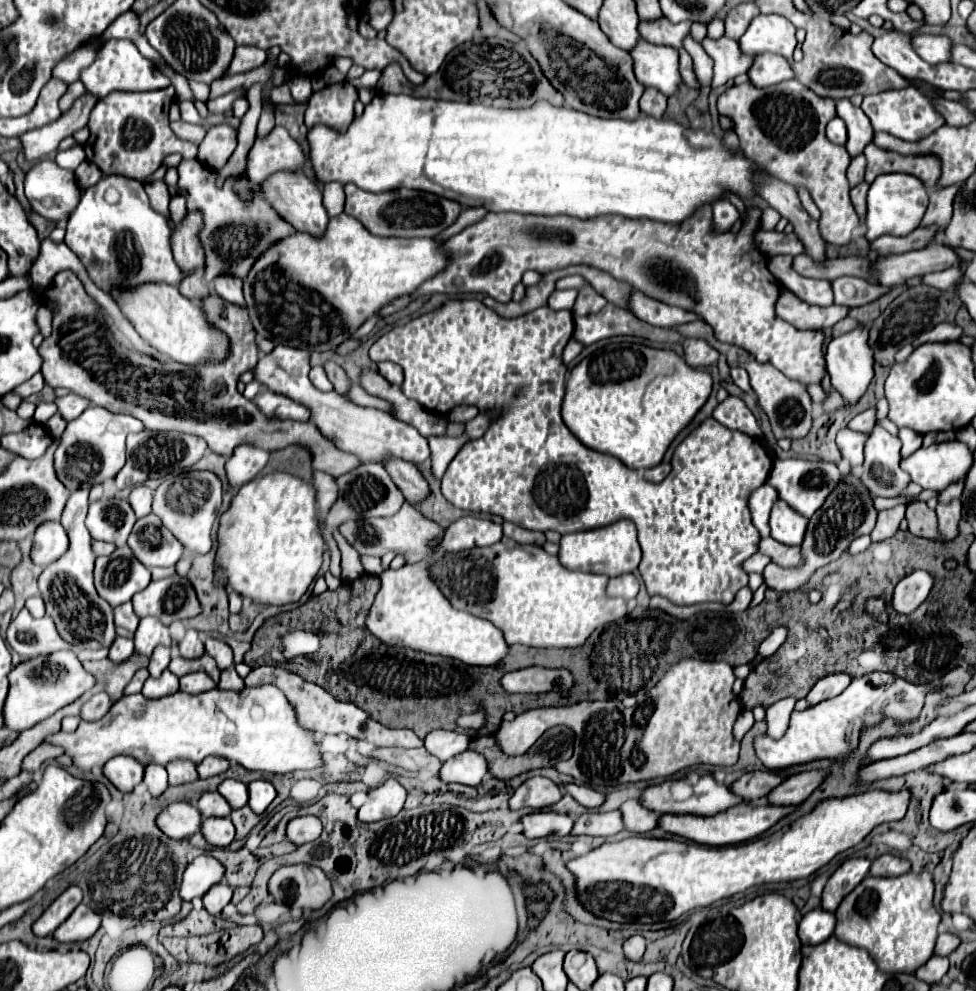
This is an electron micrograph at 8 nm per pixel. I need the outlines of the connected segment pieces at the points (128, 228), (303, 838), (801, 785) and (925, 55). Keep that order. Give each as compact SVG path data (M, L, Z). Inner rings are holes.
M102 176L98 184L82 194L80 206L68 220L64 242L78 254L94 284L104 292L144 282L166 282L179 288L186 276L172 258L168 220L152 210L144 186L124 176ZM96 262L102 262L104 268Z
M298 816L288 822L288 840L296 846L312 842L322 832L322 822L314 816Z
M812 770L812 772L802 772L802 774L796 774L796 776L788 776L778 788L770 790L766 800L768 800L768 804L776 804L776 806L800 804L824 780L824 776L826 774L822 770Z
M916 34L912 36L910 44L914 44L914 50L922 60L928 64L940 64L950 62L950 48L952 42L946 36L930 36L930 34Z

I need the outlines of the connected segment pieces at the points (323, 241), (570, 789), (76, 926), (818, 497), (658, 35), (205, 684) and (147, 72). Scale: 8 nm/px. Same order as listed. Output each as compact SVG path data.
M340 214L336 218L330 218L324 236L310 236L308 232L296 232L294 236L286 236L286 240L278 240L278 244L274 248L270 248L270 252L262 252L262 256L258 256L258 260L254 262L254 268L250 270L250 276L244 278L246 310L248 310L250 322L252 322L252 326L254 326L258 336L268 338L274 344L284 344L284 346L292 346L292 348L304 348L308 352L326 352L326 350L334 350L342 342L346 342L348 336L352 336L364 320L374 316L374 312L378 308L382 308L384 304L392 302L398 296L412 294L424 280L432 278L446 264L448 264L448 256L444 252L440 252L440 242L436 242L432 238L382 238L382 236L374 236L358 220L354 220L354 218L346 216L346 214Z
M564 784L564 790L582 806L586 808L596 808L604 802L604 794L592 790L592 788L586 788L586 786L578 786L578 784Z
M80 904L72 916L66 918L66 924L58 928L58 932L52 934L58 942L82 942L88 940L100 926L100 916L92 912L86 904Z
M774 460L768 476L768 484L776 488L778 496L806 518L810 518L824 504L826 496L838 486L838 480L842 480L842 474L836 464L824 460Z
M662 16L662 20L640 20L638 32L644 40L652 44L668 44L674 48L682 48L682 38L690 32L690 24L692 22L688 20L672 24L670 20L666 20L666 16Z
M192 672L180 678L180 690L186 694L200 694L212 688L216 688L216 684L206 672Z
M108 40L104 42L104 46L98 50L98 58L94 60L94 64L90 64L88 68L82 70L80 80L84 82L86 90L90 90L92 94L104 98L106 94L110 94L112 90L130 90L130 92L142 92L142 90L160 90L170 86L170 80L158 72L154 74L154 64L144 58L138 48L134 46L134 42L130 40Z

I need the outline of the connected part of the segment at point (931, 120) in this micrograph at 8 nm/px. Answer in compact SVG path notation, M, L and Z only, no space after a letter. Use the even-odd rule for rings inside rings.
M904 88L904 90L886 90L874 96L866 96L862 106L864 114L870 118L876 132L888 132L900 140L922 140L930 136L934 130L944 126L944 118L932 108L930 100L922 96L916 88Z

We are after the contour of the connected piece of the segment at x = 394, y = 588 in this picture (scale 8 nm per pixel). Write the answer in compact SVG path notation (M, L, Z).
M426 564L386 570L380 574L380 580L382 586L366 616L366 628L384 644L456 658L470 666L494 666L506 656L508 644L502 632L478 616L452 608L430 580Z

